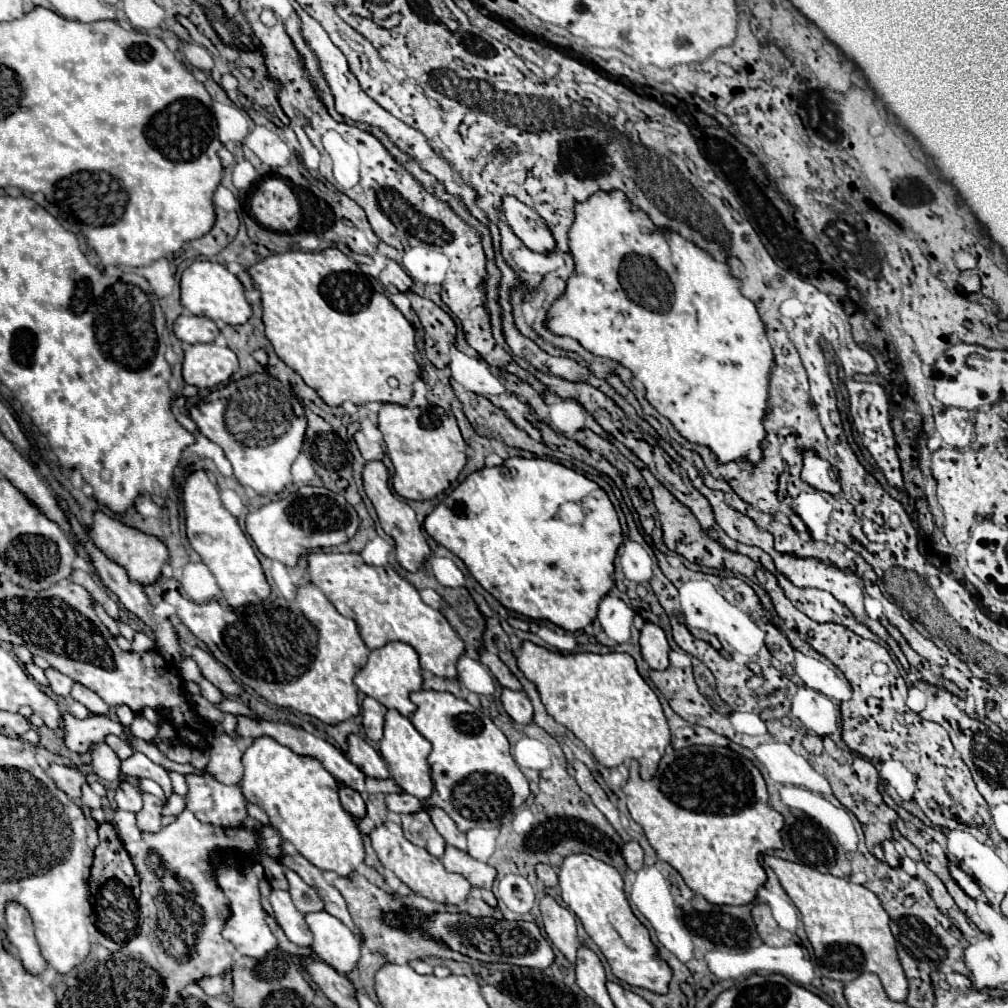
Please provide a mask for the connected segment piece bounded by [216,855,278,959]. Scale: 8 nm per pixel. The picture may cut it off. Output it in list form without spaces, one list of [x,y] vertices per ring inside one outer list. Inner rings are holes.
[[[232,855],[224,857],[224,861],[216,867],[216,881],[222,887],[224,895],[230,899],[230,911],[232,911],[230,919],[224,925],[222,935],[238,949],[240,955],[248,955],[248,957],[254,957],[254,959],[262,959],[278,947],[276,937],[272,935],[270,927],[264,921],[264,909],[260,905],[258,881],[262,877],[264,877],[264,867],[260,863],[248,865],[246,857],[244,857],[244,865],[242,865],[240,855],[236,855],[236,859]]]

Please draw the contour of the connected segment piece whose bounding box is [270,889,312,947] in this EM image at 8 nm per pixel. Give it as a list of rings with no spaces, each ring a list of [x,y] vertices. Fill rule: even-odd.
[[[272,889],[270,903],[274,909],[274,917],[276,917],[278,925],[284,929],[286,937],[300,947],[310,947],[312,945],[312,933],[306,927],[304,915],[292,903],[290,893],[282,891],[282,889]]]

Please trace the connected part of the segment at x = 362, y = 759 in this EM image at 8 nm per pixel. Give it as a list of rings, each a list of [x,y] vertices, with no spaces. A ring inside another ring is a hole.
[[[350,735],[348,737],[348,759],[368,777],[374,779],[390,779],[388,767],[384,759],[368,745],[368,741],[362,735]]]

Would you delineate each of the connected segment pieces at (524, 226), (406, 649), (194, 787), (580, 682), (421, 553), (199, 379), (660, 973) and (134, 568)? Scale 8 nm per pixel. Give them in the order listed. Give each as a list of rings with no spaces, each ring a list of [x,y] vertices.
[[[506,195],[506,197],[502,197],[502,215],[504,215],[506,225],[514,231],[514,235],[528,249],[532,249],[536,253],[548,253],[554,249],[556,243],[544,223],[544,219],[528,205]]]
[[[386,643],[384,647],[370,653],[366,667],[358,671],[354,683],[368,697],[374,697],[384,707],[396,709],[404,717],[408,717],[416,711],[416,705],[410,701],[410,693],[422,689],[422,669],[418,663],[418,653],[406,643]]]
[[[186,775],[188,809],[204,823],[240,827],[248,817],[244,795],[238,785],[222,785],[210,775]]]
[[[524,641],[522,653],[518,655],[518,669],[536,685],[548,715],[570,729],[600,765],[618,767],[626,759],[636,759],[640,763],[642,779],[650,781],[654,777],[658,761],[670,743],[670,731],[656,693],[640,677],[634,659],[628,653],[554,653],[546,647]]]
[[[368,461],[362,469],[362,481],[364,481],[364,493],[372,501],[384,533],[390,535],[396,543],[396,561],[398,561],[398,565],[406,571],[416,571],[424,563],[424,559],[430,557],[430,547],[428,547],[428,543],[422,535],[422,527],[418,525],[412,507],[408,503],[404,503],[402,499],[396,499],[396,495],[388,487],[388,469],[384,467],[382,461]]]
[[[214,343],[188,345],[184,351],[182,377],[186,385],[198,389],[214,389],[228,383],[238,369],[238,359],[228,347],[218,347]]]
[[[568,855],[560,867],[560,895],[568,909],[580,919],[590,939],[598,945],[612,973],[632,985],[654,993],[668,993],[668,983],[672,979],[670,965],[658,955],[656,945],[650,939],[648,929],[632,913],[628,899],[624,895],[624,883],[620,873],[592,855]]]
[[[94,513],[94,525],[90,529],[90,535],[94,539],[94,545],[114,563],[118,563],[120,567],[126,569],[130,581],[136,581],[140,585],[152,585],[158,581],[158,577],[162,575],[162,565],[168,561],[168,549],[166,545],[152,537],[146,535],[138,529],[132,529],[128,525],[124,525],[118,519],[112,519],[104,513]]]

